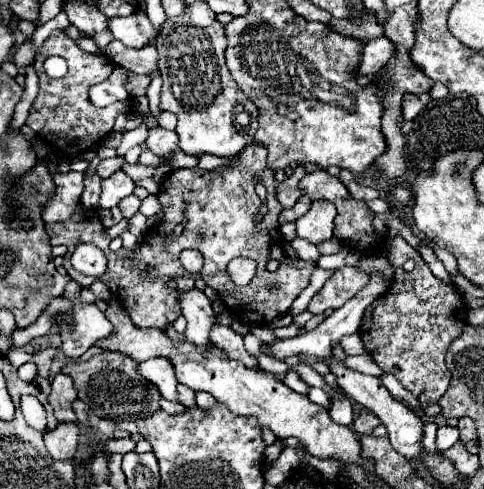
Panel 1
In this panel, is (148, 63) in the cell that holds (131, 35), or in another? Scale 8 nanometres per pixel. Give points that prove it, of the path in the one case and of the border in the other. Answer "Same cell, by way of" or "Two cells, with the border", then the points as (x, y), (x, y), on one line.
Two cells, with the border (114, 39), (121, 41), (124, 45), (126, 45), (126, 47), (131, 48), (144, 48), (145, 46), (155, 44)

